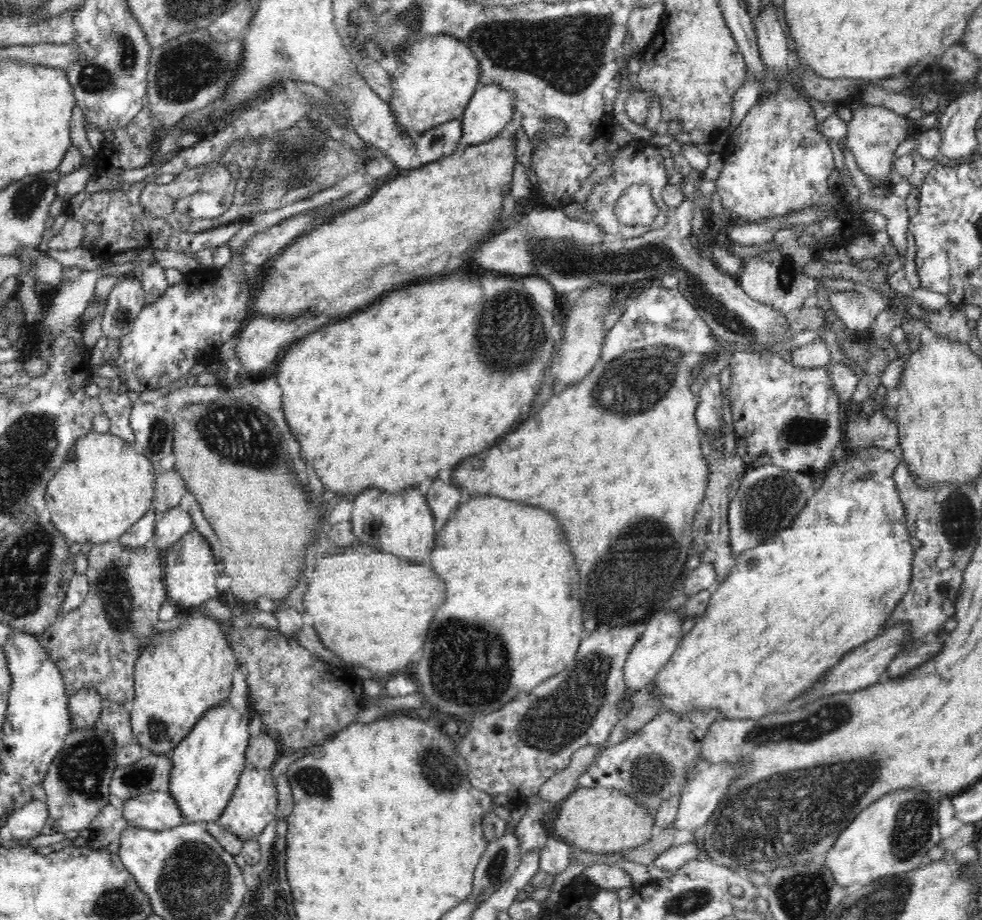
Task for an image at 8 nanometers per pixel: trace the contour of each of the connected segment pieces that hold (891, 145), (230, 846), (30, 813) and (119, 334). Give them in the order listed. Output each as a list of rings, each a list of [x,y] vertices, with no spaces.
[[[865,105],[856,106],[851,110],[851,119],[847,124],[846,145],[851,151],[859,169],[878,187],[889,186],[888,176],[893,168],[894,154],[899,144],[908,135],[910,118],[896,114],[894,110],[884,106]]]
[[[247,766],[238,781],[238,786],[217,821],[207,823],[207,831],[233,855],[241,852],[244,841],[259,834],[276,817],[278,810],[278,789],[274,782],[272,767]]]
[[[32,800],[7,817],[5,830],[14,836],[14,840],[19,840],[21,843],[30,841],[41,835],[48,815],[46,801]]]
[[[121,278],[107,298],[101,319],[101,331],[108,340],[120,340],[132,332],[132,326],[142,308],[147,305],[141,281]]]

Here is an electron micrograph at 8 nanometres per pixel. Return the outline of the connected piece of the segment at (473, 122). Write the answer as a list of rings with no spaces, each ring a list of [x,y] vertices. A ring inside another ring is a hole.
[[[484,85],[480,90],[476,89],[470,102],[463,110],[461,118],[462,138],[457,151],[466,148],[486,144],[498,138],[506,124],[511,122],[513,115],[514,98],[508,89],[499,85]]]

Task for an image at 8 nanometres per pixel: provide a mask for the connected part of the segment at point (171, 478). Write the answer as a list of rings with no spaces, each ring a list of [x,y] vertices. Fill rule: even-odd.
[[[176,468],[159,469],[153,507],[159,516],[180,505],[180,501],[187,493],[184,477]]]

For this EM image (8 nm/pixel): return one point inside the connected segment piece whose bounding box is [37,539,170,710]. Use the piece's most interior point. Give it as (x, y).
(96, 645)

